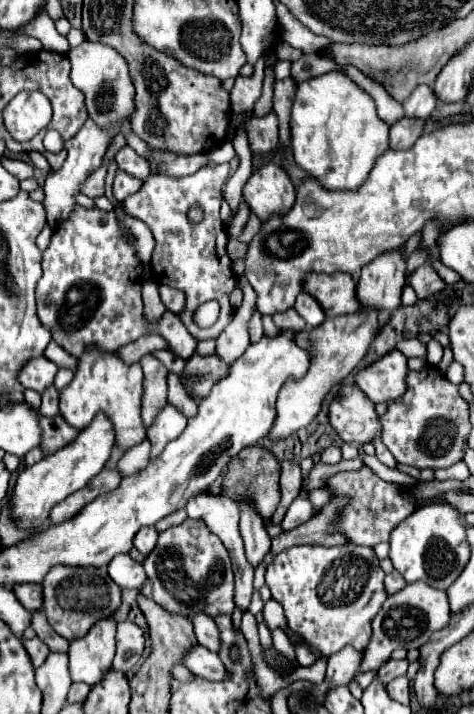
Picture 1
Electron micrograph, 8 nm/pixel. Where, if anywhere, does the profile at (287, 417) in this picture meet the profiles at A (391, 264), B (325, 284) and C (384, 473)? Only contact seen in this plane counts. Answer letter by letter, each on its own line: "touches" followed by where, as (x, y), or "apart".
A: touches (378, 313)
B: touches (343, 314)
C: apart

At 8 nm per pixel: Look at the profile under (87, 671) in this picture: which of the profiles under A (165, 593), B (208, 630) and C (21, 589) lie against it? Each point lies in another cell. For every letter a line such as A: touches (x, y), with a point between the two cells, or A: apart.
A: apart
B: apart
C: apart

